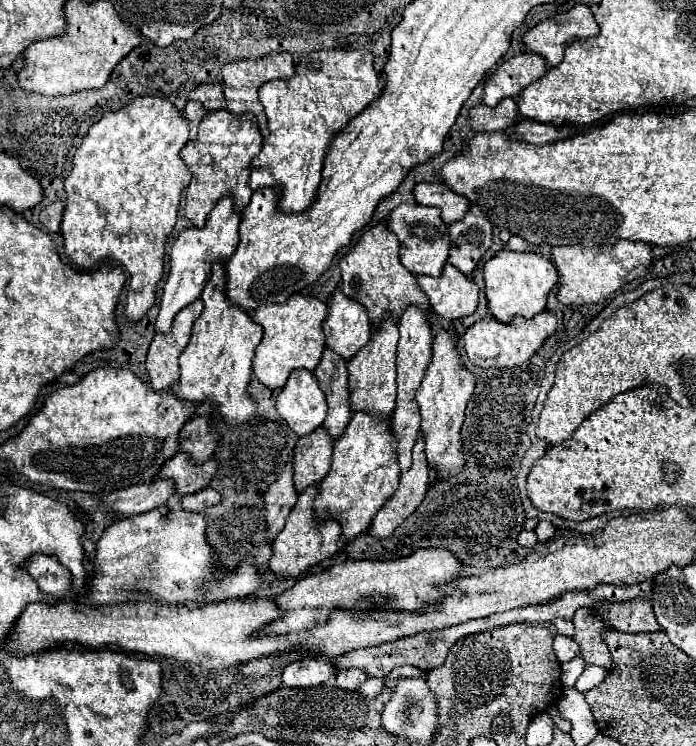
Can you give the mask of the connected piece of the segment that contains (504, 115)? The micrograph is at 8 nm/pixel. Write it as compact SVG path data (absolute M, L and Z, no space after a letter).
M505 98L499 102L499 106L491 108L487 104L477 104L469 110L471 128L473 132L495 132L495 130L507 130L515 126L515 122L521 122L523 116L517 110L517 102L513 98Z

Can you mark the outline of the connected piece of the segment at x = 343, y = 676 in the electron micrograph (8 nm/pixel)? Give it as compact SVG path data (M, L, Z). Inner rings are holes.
M349 668L337 674L337 686L343 690L357 690L365 682L367 674L359 668Z

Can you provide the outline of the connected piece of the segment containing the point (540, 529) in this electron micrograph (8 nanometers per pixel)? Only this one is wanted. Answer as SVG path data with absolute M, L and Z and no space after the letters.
M541 520L541 522L537 524L537 528L535 528L535 534L537 534L539 542L549 542L549 540L553 538L553 534L555 534L555 526L553 526L551 522Z

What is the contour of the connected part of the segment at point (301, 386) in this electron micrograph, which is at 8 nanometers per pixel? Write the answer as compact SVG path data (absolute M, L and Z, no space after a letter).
M297 368L277 396L277 412L293 428L295 434L305 436L319 428L327 416L327 400L315 382L315 374Z

